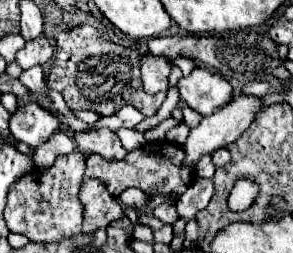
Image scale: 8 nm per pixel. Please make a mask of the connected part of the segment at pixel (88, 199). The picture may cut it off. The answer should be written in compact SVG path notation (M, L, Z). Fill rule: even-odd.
M84 180L80 200L84 204L84 234L94 234L98 228L106 228L112 220L126 216L122 204L108 194L100 180Z

